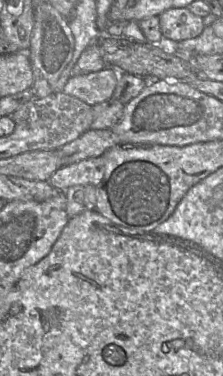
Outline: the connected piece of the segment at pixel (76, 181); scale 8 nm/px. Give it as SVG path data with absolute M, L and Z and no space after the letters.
M99 156L61 166L52 174L48 182L62 192L75 185L91 184L97 187L104 173L105 162L103 157Z

